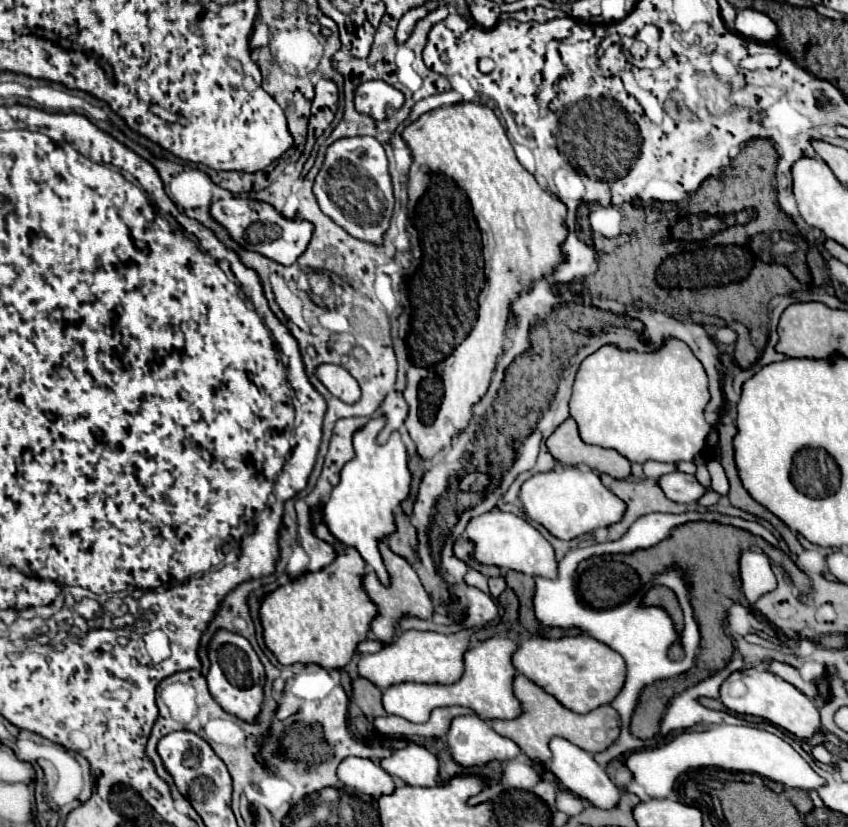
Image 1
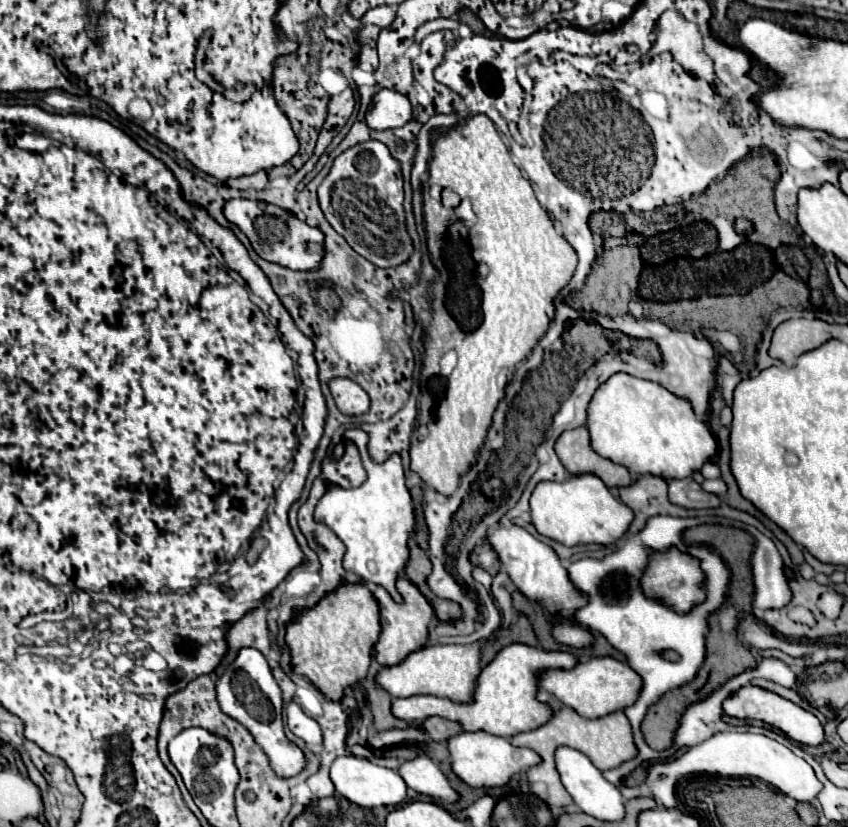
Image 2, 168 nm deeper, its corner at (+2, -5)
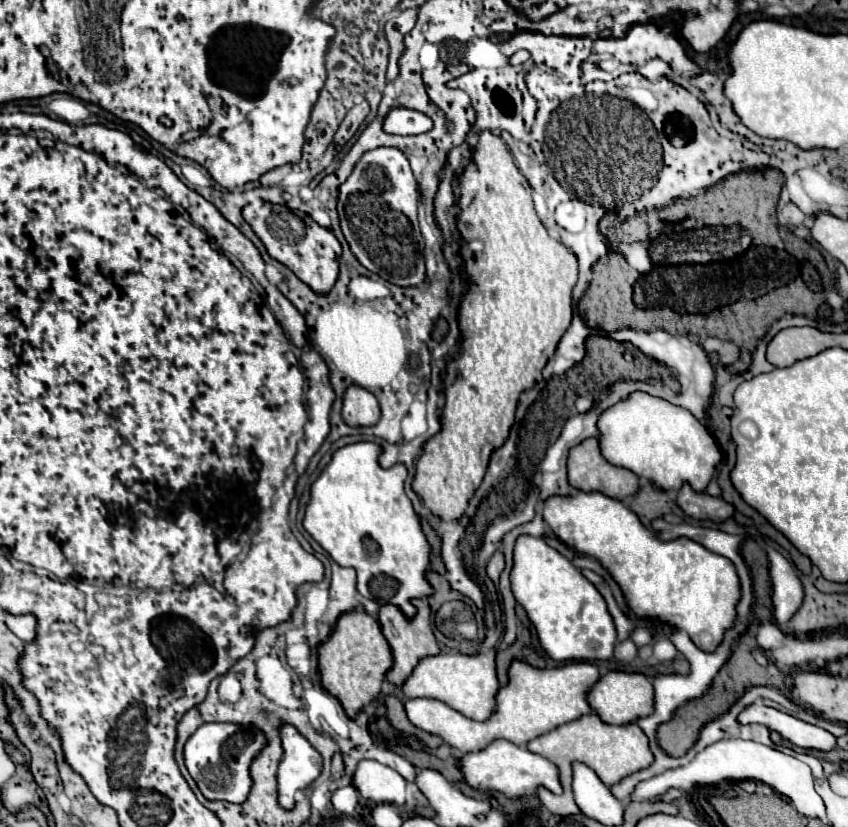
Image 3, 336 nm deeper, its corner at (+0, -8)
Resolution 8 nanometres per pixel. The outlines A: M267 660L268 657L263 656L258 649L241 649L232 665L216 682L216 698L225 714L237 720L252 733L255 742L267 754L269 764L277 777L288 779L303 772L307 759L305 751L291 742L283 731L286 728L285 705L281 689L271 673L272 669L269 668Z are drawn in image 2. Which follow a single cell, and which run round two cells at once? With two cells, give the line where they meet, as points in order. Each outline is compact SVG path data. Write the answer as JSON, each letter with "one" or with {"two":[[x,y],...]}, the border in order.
{"A":"one"}

